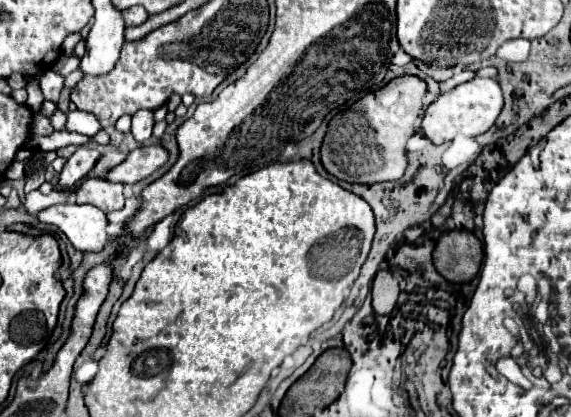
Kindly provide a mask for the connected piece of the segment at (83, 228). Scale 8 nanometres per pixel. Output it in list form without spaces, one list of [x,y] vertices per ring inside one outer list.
[[[52,205],[38,213],[46,225],[56,225],[70,243],[80,251],[102,251],[108,245],[108,217],[104,211],[90,205]]]

